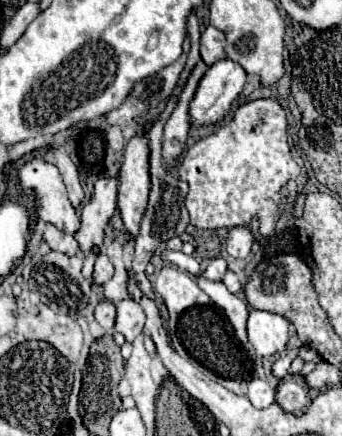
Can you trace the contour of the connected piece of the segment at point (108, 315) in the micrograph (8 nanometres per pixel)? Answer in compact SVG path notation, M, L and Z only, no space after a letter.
M99 302L97 308L95 308L95 320L107 330L111 332L113 330L113 324L115 324L115 304L113 302Z

